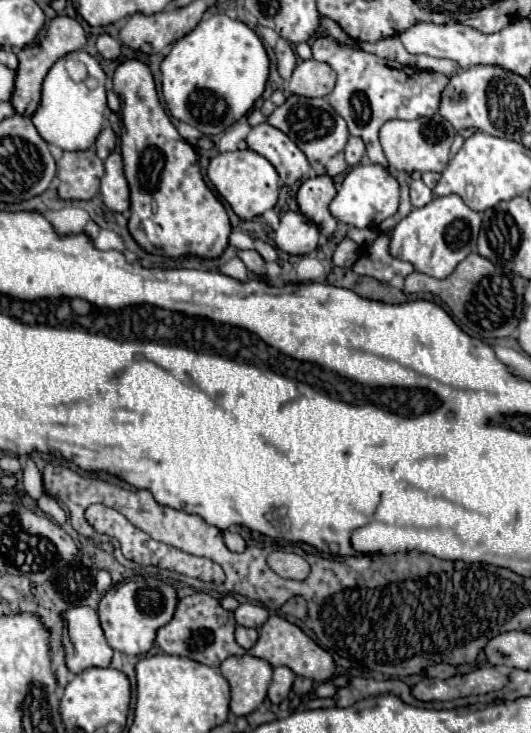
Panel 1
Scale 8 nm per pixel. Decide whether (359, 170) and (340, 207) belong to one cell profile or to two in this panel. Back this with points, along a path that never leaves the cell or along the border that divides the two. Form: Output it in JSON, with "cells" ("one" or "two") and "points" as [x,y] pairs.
{"cells":"one","points":[[348,189]]}

